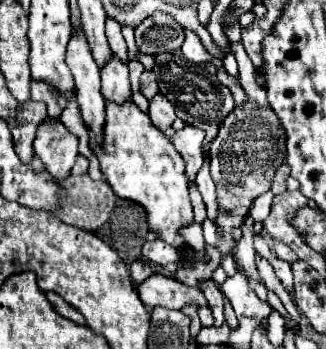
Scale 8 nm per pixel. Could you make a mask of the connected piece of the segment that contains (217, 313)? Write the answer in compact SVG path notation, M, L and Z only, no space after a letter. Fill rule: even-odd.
M208 280L200 285L206 299L208 300L209 307L212 307L213 317L215 317L215 325L219 327L223 324L224 318L224 302L223 296L218 286L211 280Z

